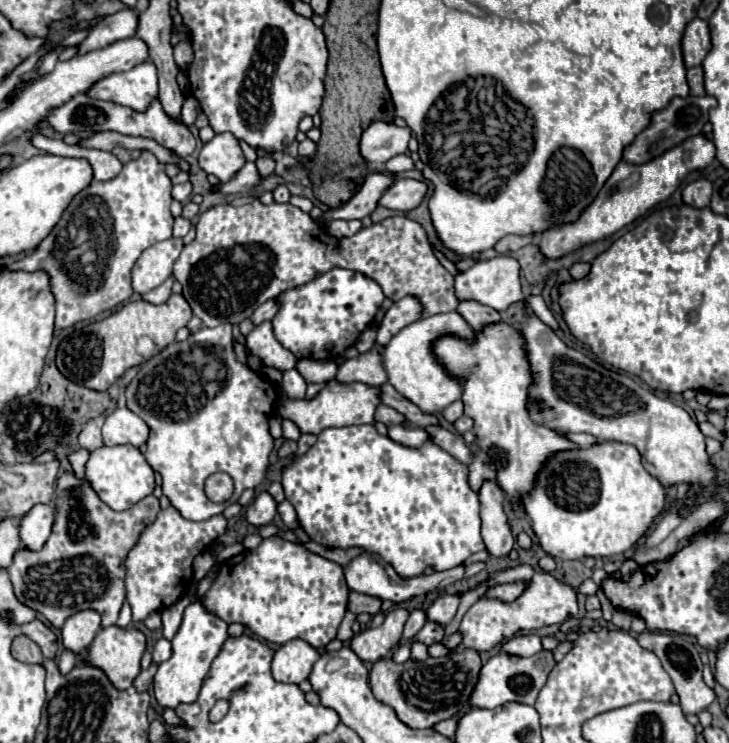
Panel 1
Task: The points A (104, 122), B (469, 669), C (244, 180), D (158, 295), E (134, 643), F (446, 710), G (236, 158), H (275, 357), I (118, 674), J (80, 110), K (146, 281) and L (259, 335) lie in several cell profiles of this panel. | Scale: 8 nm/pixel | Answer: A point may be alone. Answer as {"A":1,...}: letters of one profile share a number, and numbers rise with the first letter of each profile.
{"A":1,"B":2,"C":3,"D":4,"E":5,"F":2,"G":6,"H":7,"I":5,"J":1,"K":8,"L":7}

